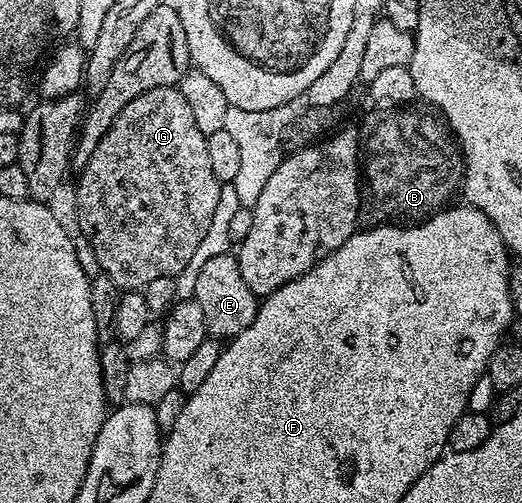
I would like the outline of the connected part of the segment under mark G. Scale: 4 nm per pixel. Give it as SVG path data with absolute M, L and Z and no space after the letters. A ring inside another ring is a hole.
M167 85L158 87L154 91L146 91L142 95L138 95L138 99L126 103L126 107L122 107L118 119L114 119L114 123L110 123L106 135L102 135L98 147L94 147L94 155L90 155L90 159L84 164L83 169L79 170L80 186L76 189L76 221L80 224L78 233L79 236L87 239L90 247L94 247L94 255L98 255L100 271L115 283L117 289L140 291L154 279L175 278L186 267L186 263L190 263L194 250L197 249L198 243L202 243L206 231L210 231L210 223L214 219L214 211L218 207L218 195L222 182L216 178L214 170L210 167L210 155L206 151L207 142L208 138L204 136L204 133L198 131L198 123L194 123L194 115L190 112L186 99L182 99L180 88Z

